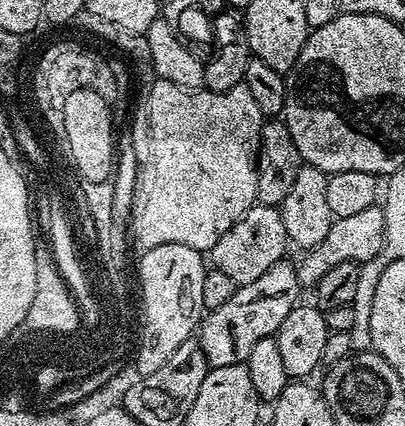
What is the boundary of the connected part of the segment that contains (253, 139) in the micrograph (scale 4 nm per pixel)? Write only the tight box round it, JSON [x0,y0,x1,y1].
[130,78,262,254]

